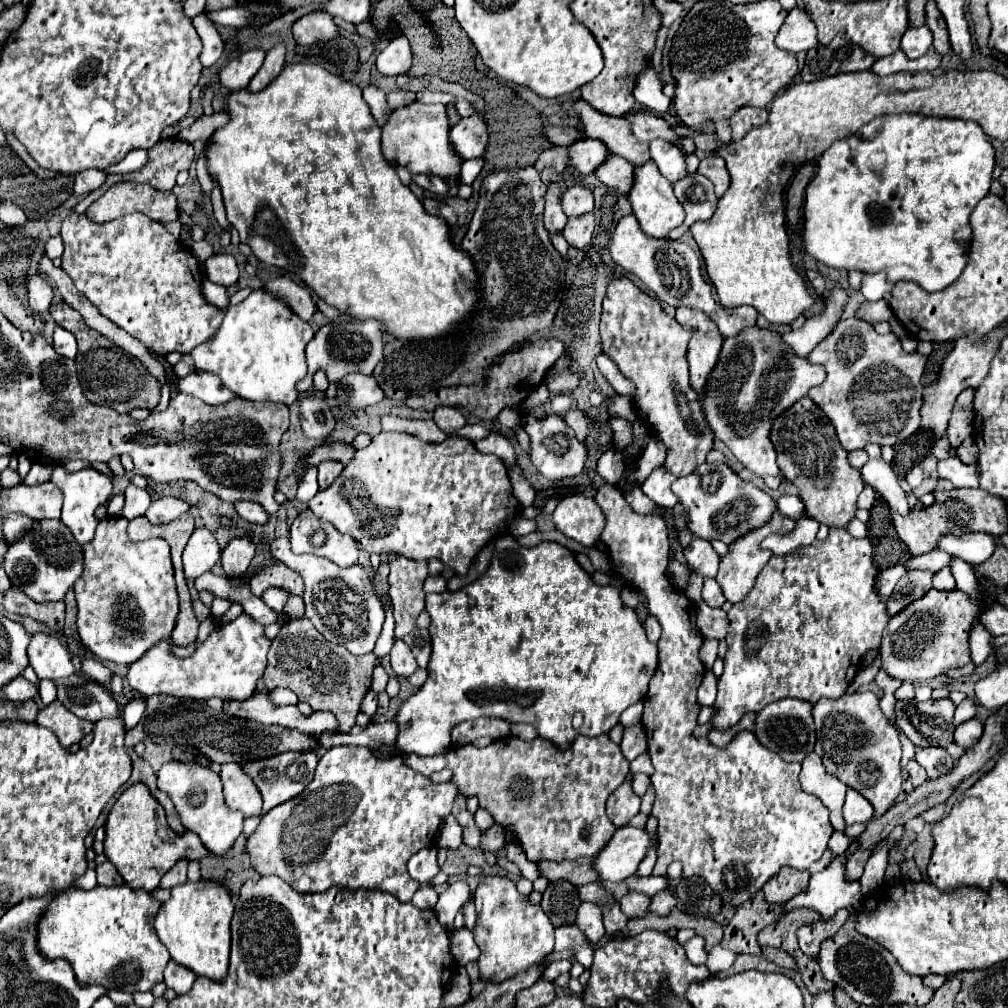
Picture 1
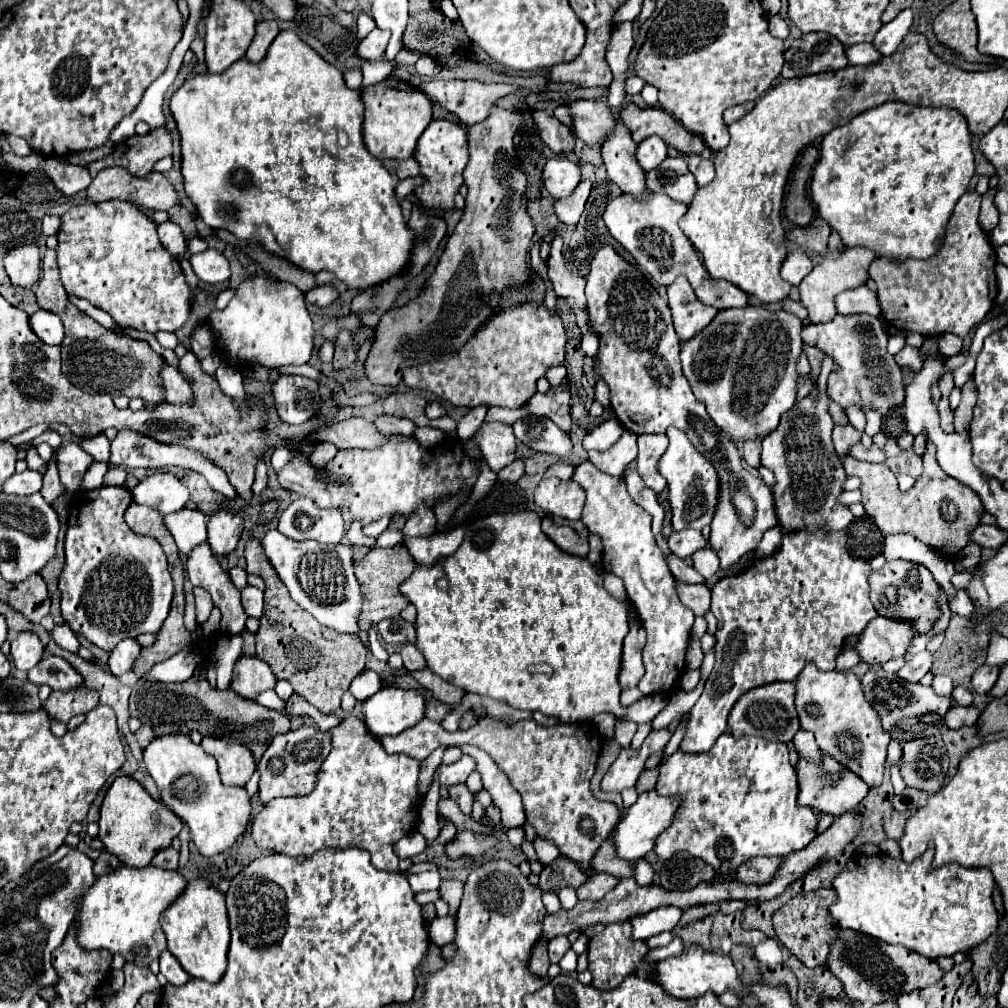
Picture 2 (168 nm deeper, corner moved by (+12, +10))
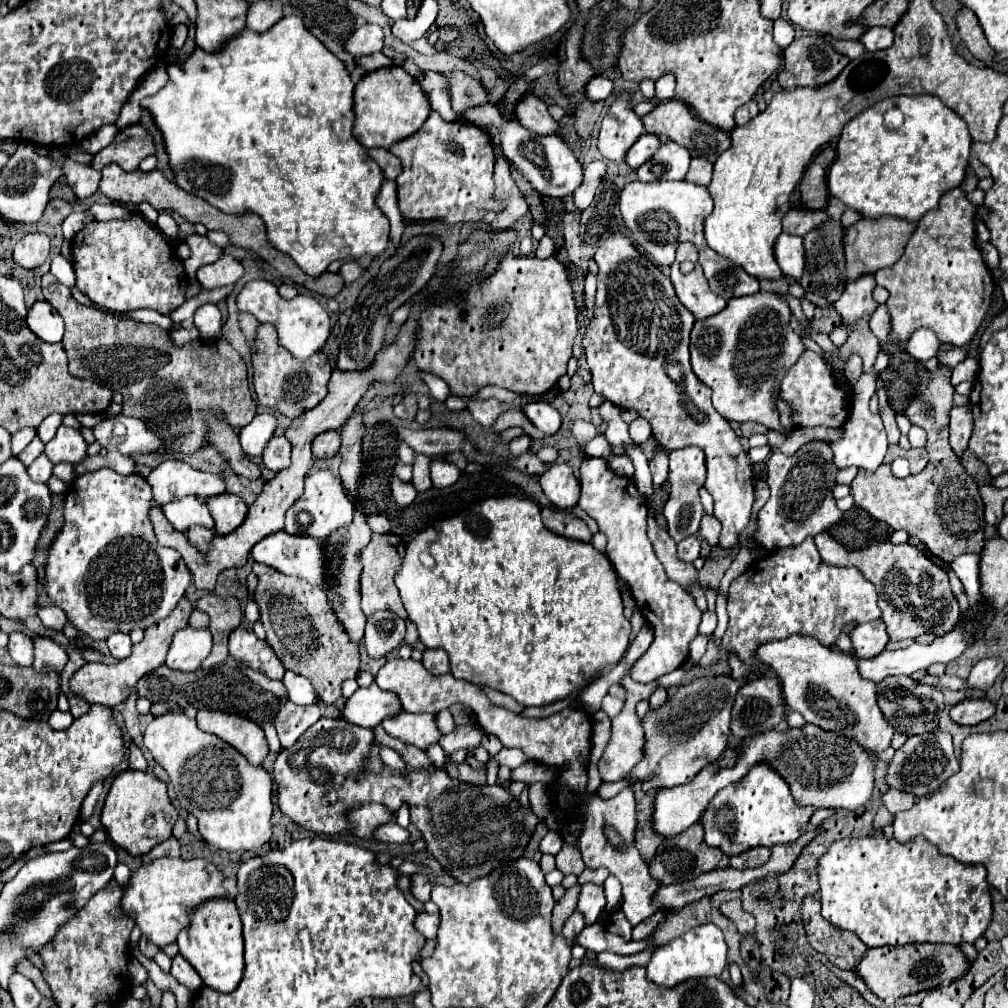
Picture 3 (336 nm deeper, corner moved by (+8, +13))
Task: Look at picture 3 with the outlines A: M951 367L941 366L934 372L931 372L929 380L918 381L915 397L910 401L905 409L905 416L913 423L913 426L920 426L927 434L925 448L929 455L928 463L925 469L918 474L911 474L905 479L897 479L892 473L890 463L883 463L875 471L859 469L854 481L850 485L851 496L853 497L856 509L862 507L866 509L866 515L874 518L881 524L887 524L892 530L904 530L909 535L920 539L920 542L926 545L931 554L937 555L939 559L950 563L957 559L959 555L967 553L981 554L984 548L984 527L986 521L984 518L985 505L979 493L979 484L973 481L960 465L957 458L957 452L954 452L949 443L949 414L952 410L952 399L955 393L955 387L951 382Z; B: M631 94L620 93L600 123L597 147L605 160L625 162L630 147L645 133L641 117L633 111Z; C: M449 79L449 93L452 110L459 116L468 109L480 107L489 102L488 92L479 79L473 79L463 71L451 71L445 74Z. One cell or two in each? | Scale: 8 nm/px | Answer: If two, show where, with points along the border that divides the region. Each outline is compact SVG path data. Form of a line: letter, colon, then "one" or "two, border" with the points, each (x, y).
A: one
B: one
C: one

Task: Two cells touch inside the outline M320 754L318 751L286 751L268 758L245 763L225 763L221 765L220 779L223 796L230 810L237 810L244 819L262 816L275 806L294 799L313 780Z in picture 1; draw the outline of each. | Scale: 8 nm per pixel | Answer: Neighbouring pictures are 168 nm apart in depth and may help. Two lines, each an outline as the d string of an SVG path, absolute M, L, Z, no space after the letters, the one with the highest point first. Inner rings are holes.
M286 751L268 758L241 763L242 770L250 776L263 798L263 813L294 799L313 780L320 754L318 751Z
M239 763L221 765L220 779L223 796L230 810L237 810L244 819L263 814L263 798L250 776L245 774Z

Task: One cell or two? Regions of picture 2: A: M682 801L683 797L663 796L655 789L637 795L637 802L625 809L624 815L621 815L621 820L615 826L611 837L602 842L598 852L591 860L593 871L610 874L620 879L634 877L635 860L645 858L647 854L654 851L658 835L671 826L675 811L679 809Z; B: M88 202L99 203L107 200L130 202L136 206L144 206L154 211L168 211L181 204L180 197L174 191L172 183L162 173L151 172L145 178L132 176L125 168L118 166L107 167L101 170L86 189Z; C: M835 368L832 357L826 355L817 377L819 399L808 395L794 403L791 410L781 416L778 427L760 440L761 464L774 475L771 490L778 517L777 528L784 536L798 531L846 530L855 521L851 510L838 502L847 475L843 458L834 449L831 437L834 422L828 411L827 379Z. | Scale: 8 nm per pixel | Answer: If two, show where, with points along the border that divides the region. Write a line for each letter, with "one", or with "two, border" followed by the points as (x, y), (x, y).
A: two, border (609, 838), (614, 842), (614, 854), (618, 858), (634, 861)
B: one
C: one

